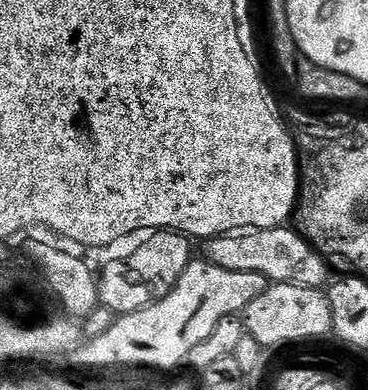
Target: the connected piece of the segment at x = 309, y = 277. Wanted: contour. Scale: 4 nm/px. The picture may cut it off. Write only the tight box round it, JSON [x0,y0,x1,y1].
[205,225,328,288]

